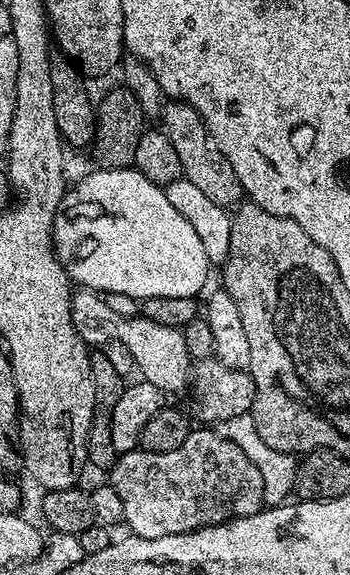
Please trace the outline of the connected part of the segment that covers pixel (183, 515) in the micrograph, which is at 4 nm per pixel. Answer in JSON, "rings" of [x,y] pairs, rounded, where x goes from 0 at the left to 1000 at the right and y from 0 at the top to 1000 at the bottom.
{"rings":[[[549,748],[546,758],[506,781],[483,788],[437,788],[389,781],[354,784],[314,814],[311,845],[346,864],[349,908],[391,937],[446,937],[557,923],[566,917],[617,917],[623,910],[657,910],[666,903],[711,899],[754,887],[751,838],[746,823],[723,802],[660,763],[646,763],[623,748]]]}

